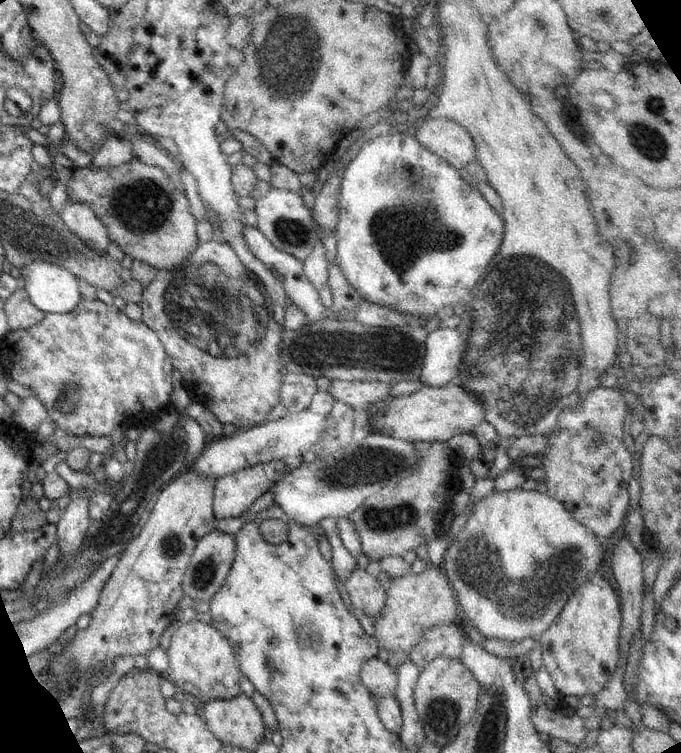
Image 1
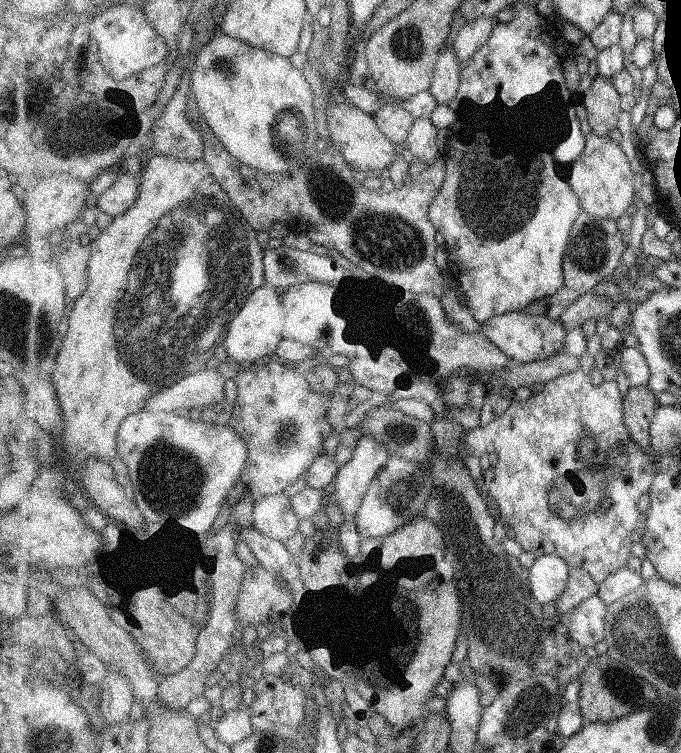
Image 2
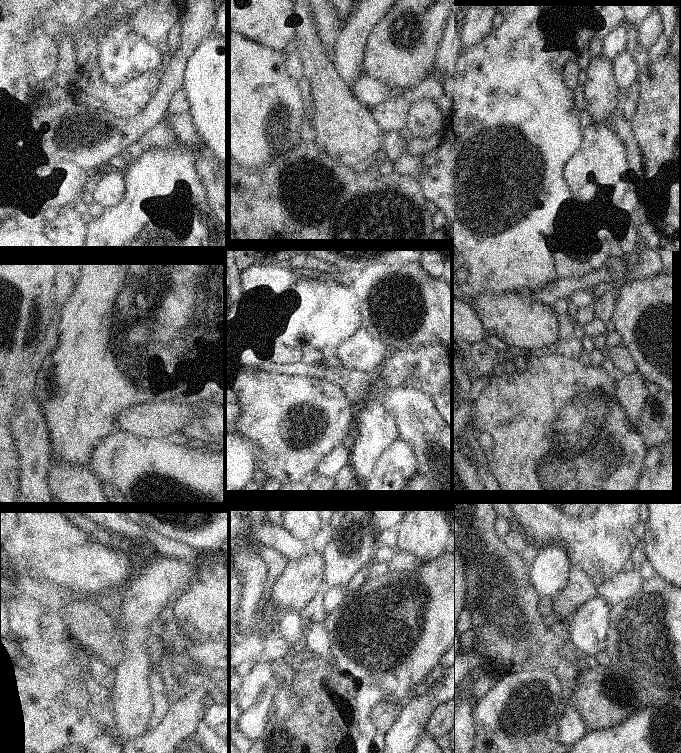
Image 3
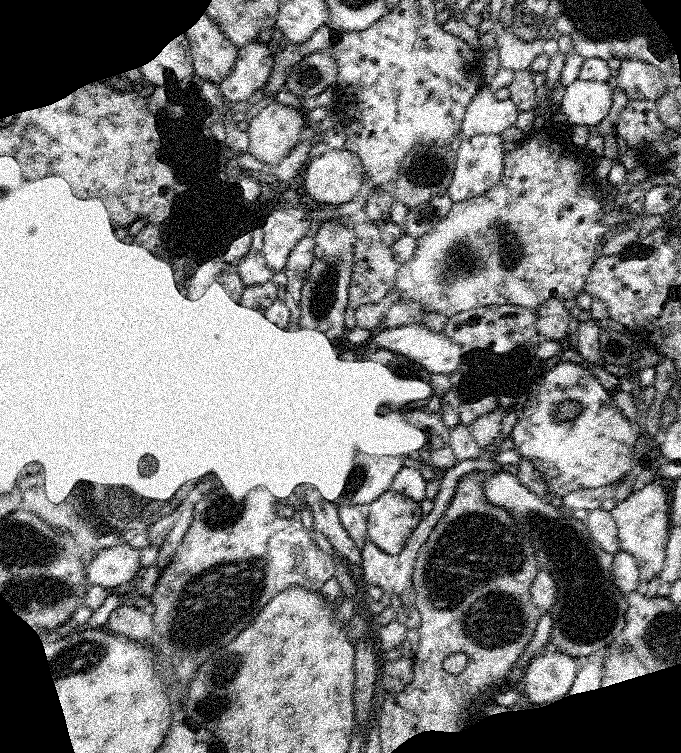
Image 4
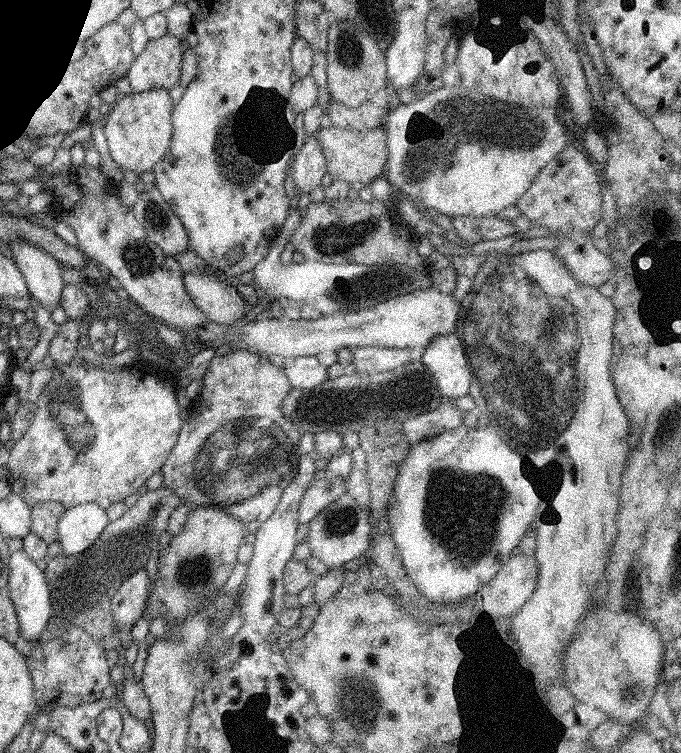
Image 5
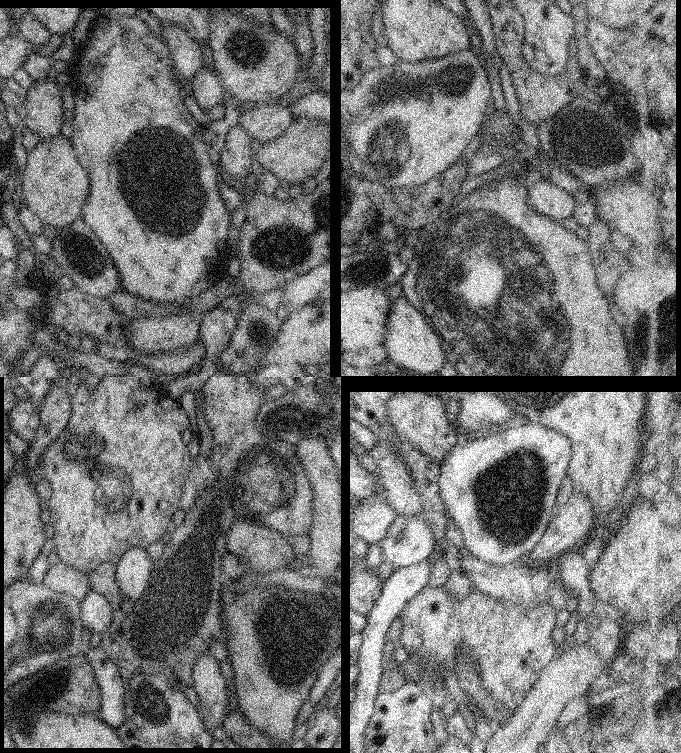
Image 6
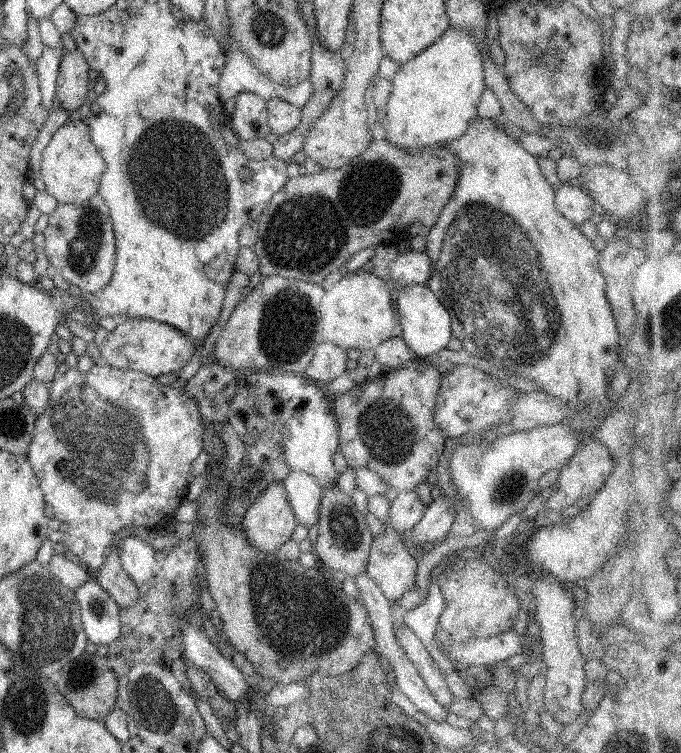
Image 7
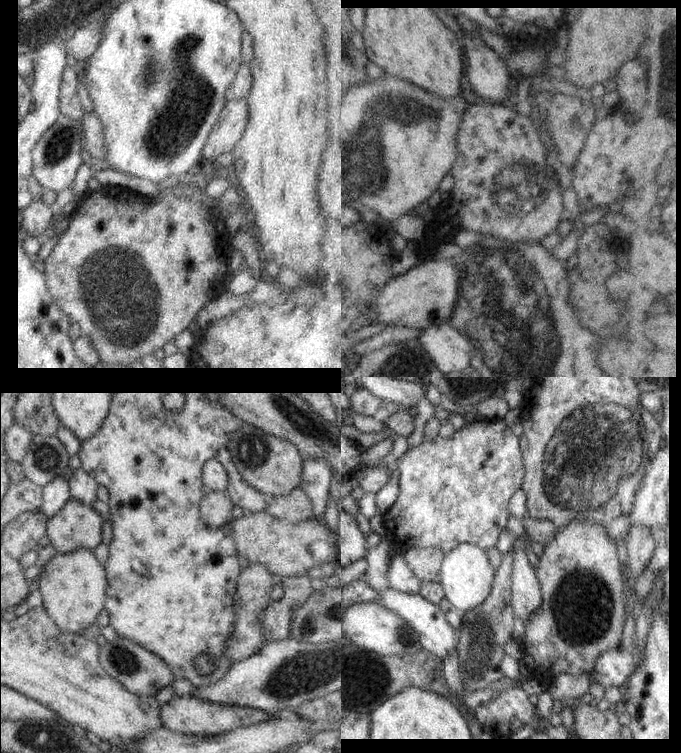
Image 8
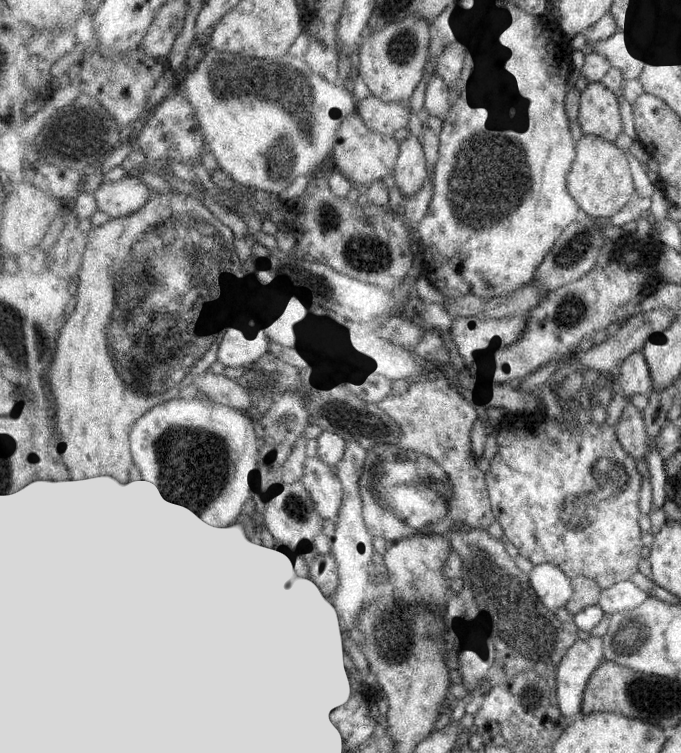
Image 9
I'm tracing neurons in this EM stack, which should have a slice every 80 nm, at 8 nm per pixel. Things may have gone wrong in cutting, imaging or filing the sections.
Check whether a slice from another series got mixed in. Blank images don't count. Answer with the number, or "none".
4

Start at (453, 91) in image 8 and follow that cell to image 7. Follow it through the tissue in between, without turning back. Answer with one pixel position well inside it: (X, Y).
(415, 15)

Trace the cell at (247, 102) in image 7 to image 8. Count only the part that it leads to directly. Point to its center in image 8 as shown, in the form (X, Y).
(254, 582)

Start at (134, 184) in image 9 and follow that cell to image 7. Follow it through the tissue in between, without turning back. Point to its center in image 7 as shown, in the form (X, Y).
(572, 203)

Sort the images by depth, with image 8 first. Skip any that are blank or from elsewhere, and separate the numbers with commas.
8, 1, 5, 9, 6, 2, 3, 7

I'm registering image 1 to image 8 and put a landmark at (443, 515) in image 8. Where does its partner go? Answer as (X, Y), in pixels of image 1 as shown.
(66, 345)

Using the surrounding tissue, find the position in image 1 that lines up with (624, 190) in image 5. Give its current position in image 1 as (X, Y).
(648, 473)

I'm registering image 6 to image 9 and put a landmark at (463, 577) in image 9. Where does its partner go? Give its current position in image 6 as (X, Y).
(215, 579)

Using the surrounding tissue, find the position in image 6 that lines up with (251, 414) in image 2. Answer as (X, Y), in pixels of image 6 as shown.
(437, 440)

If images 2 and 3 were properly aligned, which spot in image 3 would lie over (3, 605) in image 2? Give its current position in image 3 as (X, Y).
(16, 630)

